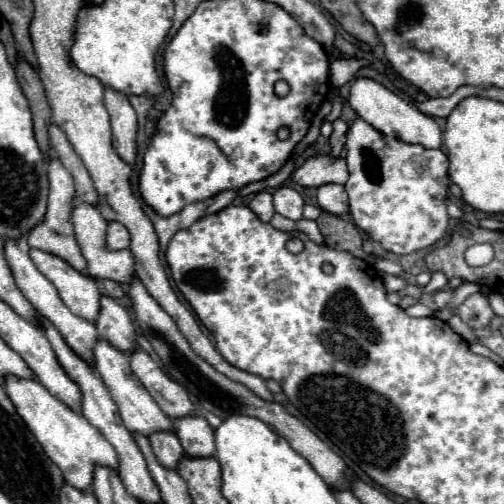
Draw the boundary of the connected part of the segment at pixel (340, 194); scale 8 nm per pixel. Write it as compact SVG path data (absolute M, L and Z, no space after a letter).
M326 183L318 189L318 205L322 211L332 213L332 215L346 215L350 213L350 205L348 205L348 193L344 189L344 185L338 183Z

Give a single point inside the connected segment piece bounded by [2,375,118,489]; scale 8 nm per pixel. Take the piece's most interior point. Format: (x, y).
(69, 440)

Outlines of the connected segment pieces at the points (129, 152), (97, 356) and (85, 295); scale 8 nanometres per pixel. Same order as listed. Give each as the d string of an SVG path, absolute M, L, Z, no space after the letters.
M104 89L104 107L112 123L112 145L116 153L126 161L134 163L136 159L136 111L130 105L128 97L116 89Z
M98 339L92 353L94 353L94 369L100 375L100 379L104 381L104 385L108 387L108 391L110 391L110 395L112 395L112 399L114 399L114 403L116 403L116 407L120 411L120 417L122 417L128 431L138 431L142 435L150 435L154 431L174 429L174 423L162 413L158 403L148 395L144 385L132 373L126 353L112 347L106 339Z
M30 249L30 259L42 271L42 275L58 289L60 299L74 315L90 323L96 321L100 311L100 289L92 277L76 271L58 255L42 249Z

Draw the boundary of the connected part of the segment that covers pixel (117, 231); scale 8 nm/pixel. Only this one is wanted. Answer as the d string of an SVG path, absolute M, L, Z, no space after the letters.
M108 223L106 229L106 247L108 251L120 251L128 249L130 245L130 235L122 223Z

